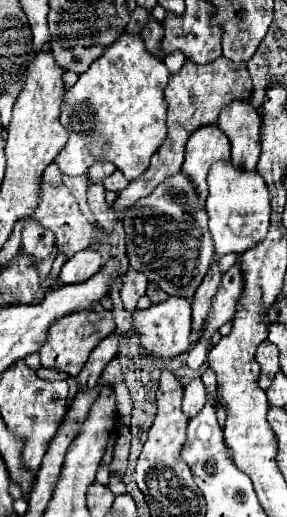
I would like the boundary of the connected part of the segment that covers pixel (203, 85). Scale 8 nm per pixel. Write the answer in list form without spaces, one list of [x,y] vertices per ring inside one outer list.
[[[219,56],[217,60],[209,62],[209,64],[195,64],[195,62],[185,62],[183,68],[177,74],[171,74],[169,84],[165,88],[165,100],[169,104],[167,110],[167,126],[169,126],[169,134],[165,138],[165,142],[161,144],[161,148],[153,154],[151,164],[147,168],[147,172],[129,182],[129,186],[125,190],[119,192],[119,200],[113,204],[115,212],[121,212],[125,208],[131,208],[135,204],[135,200],[147,196],[157,184],[161,184],[167,176],[173,176],[181,170],[183,166],[183,154],[185,154],[185,144],[189,140],[189,136],[207,124],[215,124],[219,112],[233,100],[251,100],[251,76],[247,72],[245,62],[235,64],[233,60],[227,60],[225,56]]]

